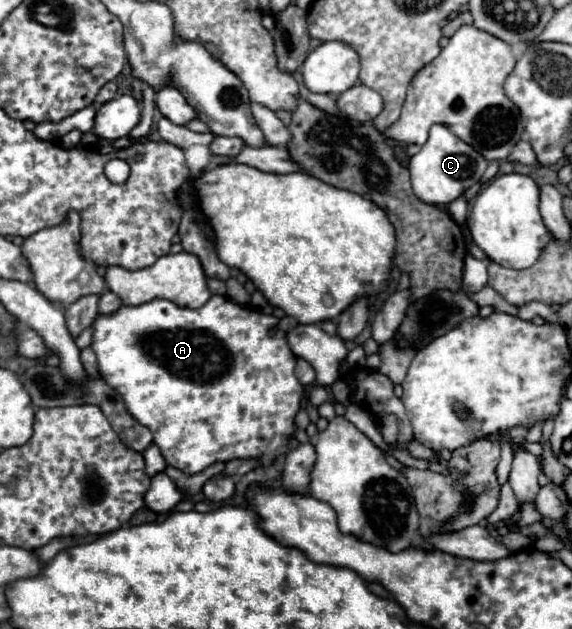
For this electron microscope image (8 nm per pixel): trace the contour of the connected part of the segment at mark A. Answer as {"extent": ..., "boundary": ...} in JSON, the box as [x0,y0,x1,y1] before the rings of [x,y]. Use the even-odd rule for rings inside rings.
{"extent":[90,295,304,475],"boundary":[[[212,295],[208,299],[208,303],[202,305],[200,309],[178,307],[166,299],[160,299],[160,301],[154,299],[154,301],[138,305],[138,307],[122,305],[118,311],[114,311],[114,315],[100,315],[98,313],[96,319],[92,321],[92,329],[94,329],[94,333],[92,333],[92,345],[90,347],[96,353],[96,363],[98,363],[98,371],[100,371],[102,379],[110,387],[114,387],[114,391],[118,391],[122,395],[130,415],[134,415],[134,419],[138,419],[138,423],[142,423],[144,427],[148,427],[152,431],[154,445],[158,445],[166,463],[184,471],[186,475],[200,473],[216,461],[226,463],[230,459],[260,459],[264,463],[270,463],[270,461],[274,461],[278,447],[286,445],[286,441],[292,437],[294,415],[300,409],[300,399],[302,399],[304,387],[300,385],[300,381],[294,375],[296,357],[286,343],[286,333],[278,327],[278,317],[266,315],[266,313],[252,309],[252,307],[242,307],[234,301],[230,301],[228,297]]]}

